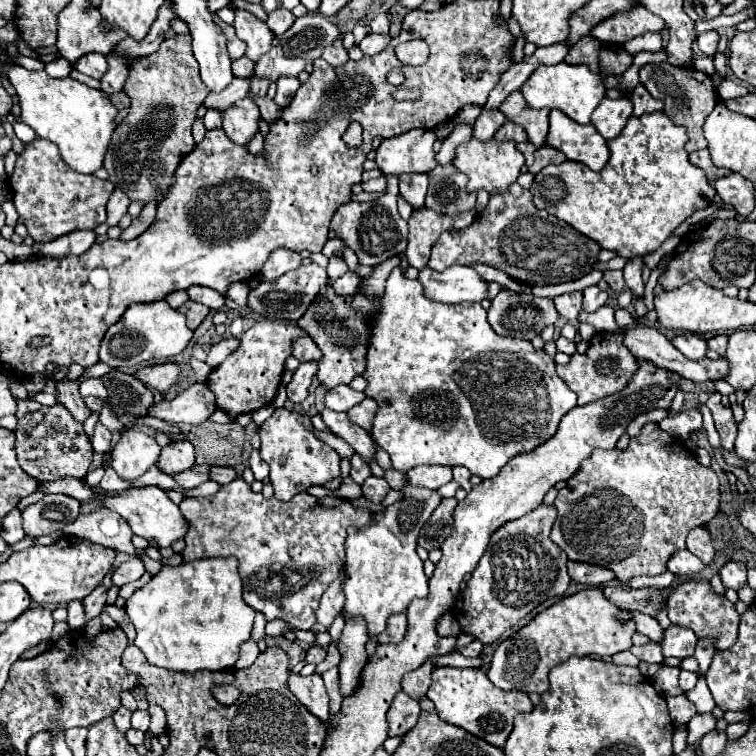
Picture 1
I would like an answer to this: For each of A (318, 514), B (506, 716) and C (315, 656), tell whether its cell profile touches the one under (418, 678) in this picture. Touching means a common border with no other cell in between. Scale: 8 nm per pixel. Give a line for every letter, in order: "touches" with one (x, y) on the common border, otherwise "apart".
A: apart
B: touches (431, 681)
C: apart

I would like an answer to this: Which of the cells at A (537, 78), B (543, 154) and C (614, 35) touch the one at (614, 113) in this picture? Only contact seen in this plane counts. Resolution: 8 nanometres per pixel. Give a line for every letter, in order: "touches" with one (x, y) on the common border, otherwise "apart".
A: touches (595, 108)
B: apart
C: apart

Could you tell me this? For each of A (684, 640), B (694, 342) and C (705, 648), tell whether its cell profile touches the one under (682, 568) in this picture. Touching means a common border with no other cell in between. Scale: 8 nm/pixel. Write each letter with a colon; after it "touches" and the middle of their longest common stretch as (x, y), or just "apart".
A: apart
B: apart
C: apart

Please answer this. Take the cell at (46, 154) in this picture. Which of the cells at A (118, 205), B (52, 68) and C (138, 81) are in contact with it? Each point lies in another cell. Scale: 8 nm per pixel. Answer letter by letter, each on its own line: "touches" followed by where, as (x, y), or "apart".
A: touches (106, 205)
B: apart
C: touches (112, 183)

